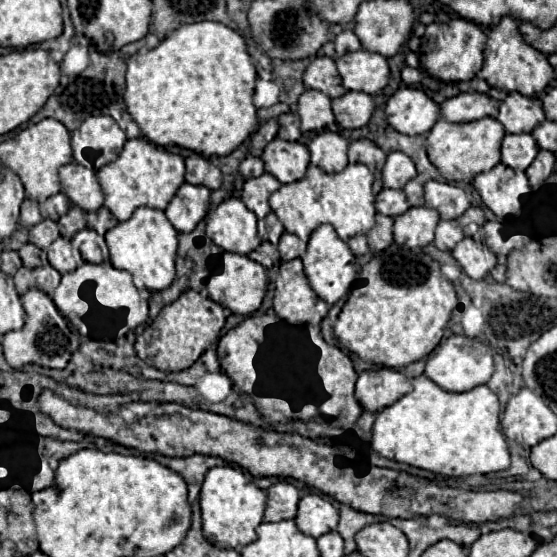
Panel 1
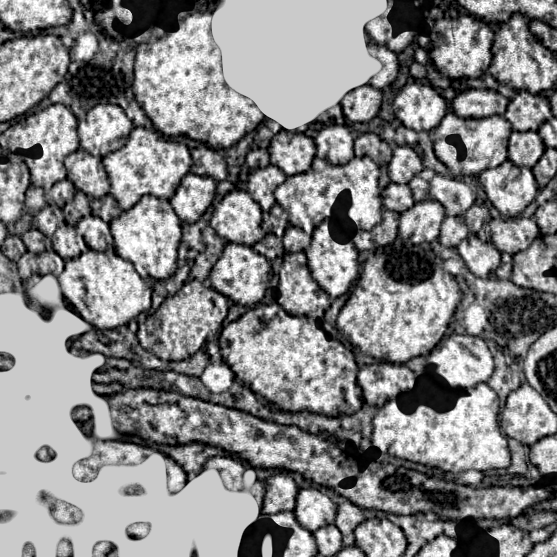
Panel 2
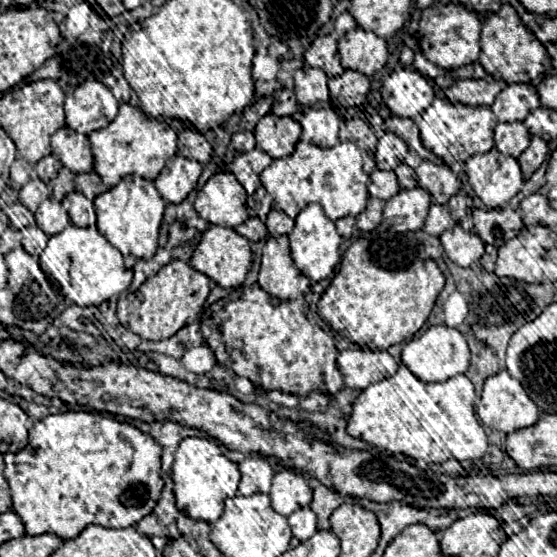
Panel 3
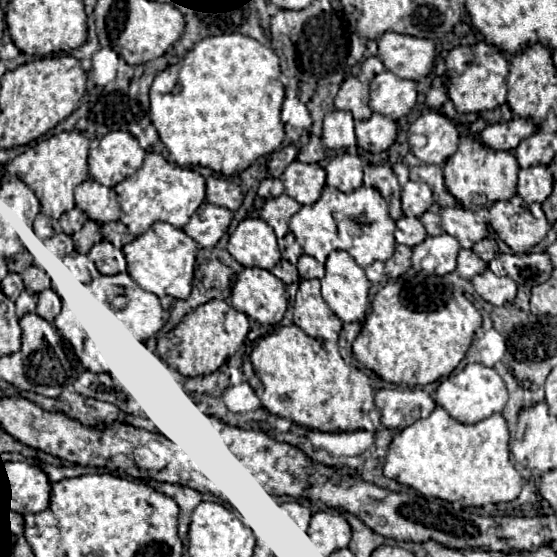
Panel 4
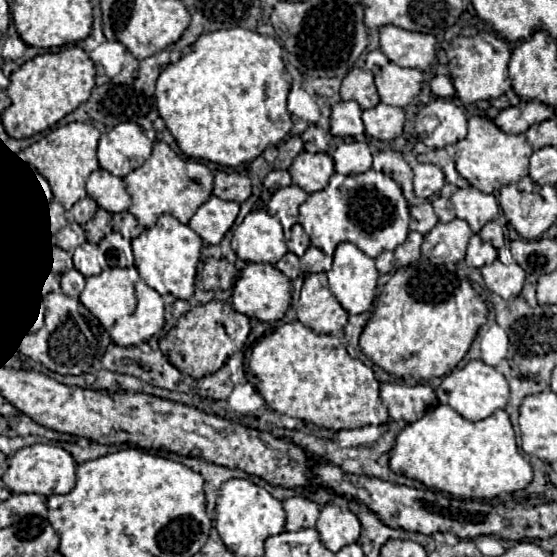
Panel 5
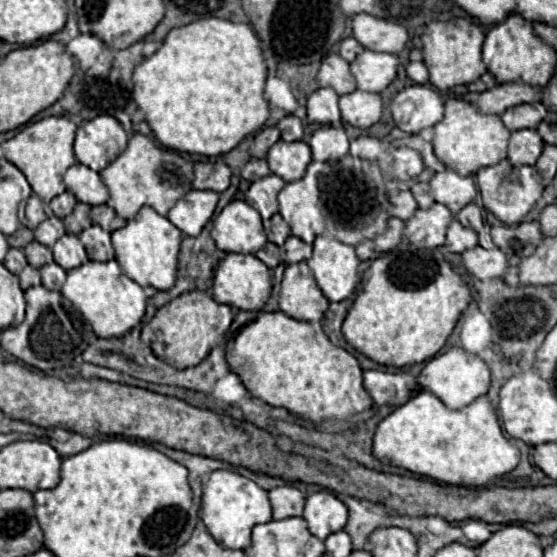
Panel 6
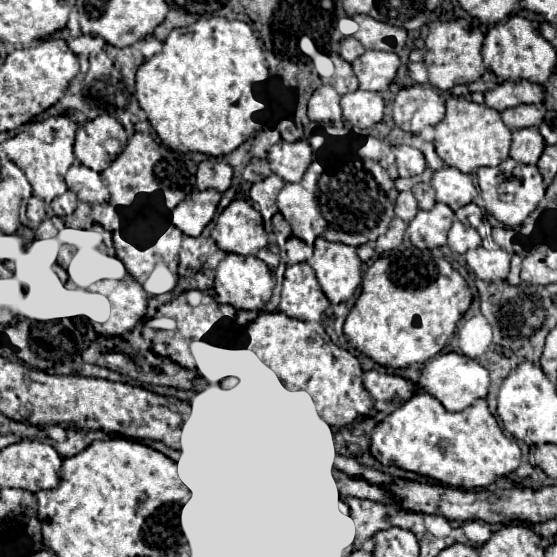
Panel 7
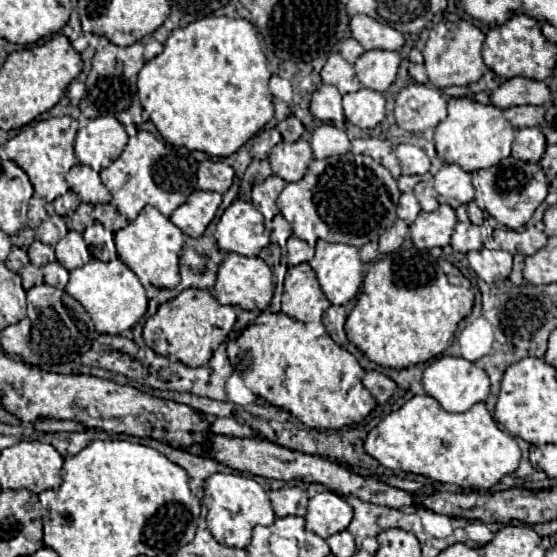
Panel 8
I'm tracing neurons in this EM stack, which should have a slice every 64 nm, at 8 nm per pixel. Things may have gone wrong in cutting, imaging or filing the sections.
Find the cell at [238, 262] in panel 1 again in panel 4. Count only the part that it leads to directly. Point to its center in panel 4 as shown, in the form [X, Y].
[261, 296]

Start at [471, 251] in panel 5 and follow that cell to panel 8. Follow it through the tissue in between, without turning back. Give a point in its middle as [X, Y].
[467, 238]

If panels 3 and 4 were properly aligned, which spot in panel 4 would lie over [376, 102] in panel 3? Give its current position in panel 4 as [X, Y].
[400, 148]

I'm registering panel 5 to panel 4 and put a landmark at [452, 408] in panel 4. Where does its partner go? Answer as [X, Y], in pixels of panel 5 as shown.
[456, 402]

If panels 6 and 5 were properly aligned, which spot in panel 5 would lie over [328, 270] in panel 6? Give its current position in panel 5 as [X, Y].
[349, 282]

